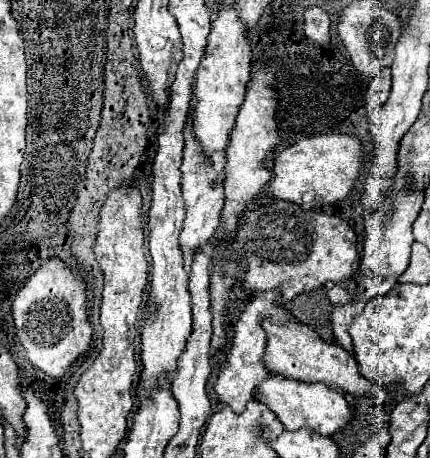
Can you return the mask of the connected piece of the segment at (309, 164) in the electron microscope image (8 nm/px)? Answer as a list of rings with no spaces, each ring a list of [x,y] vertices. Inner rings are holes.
[[[347,134],[309,136],[273,156],[273,176],[269,180],[269,188],[277,200],[295,202],[303,210],[313,210],[347,198],[363,170],[361,140]]]

